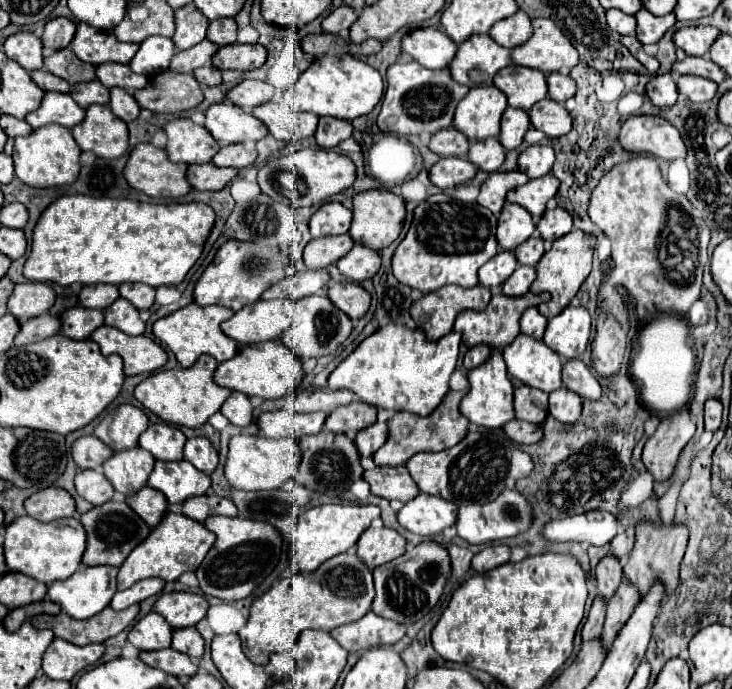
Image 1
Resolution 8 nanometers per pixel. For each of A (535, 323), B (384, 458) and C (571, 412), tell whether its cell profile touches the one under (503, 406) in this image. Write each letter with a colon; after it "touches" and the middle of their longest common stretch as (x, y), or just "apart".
A: apart
B: touches (460, 410)
C: apart

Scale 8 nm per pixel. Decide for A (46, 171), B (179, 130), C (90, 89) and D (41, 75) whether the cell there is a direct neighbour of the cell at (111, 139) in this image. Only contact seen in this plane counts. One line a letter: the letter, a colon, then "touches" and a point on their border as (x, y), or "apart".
A: touches (75, 141)
B: apart
C: touches (96, 103)
D: apart

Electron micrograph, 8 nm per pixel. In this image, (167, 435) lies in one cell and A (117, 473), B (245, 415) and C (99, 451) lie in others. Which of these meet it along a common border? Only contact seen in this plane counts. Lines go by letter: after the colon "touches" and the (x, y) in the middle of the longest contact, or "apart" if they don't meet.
A: touches (148, 451)
B: apart
C: apart

